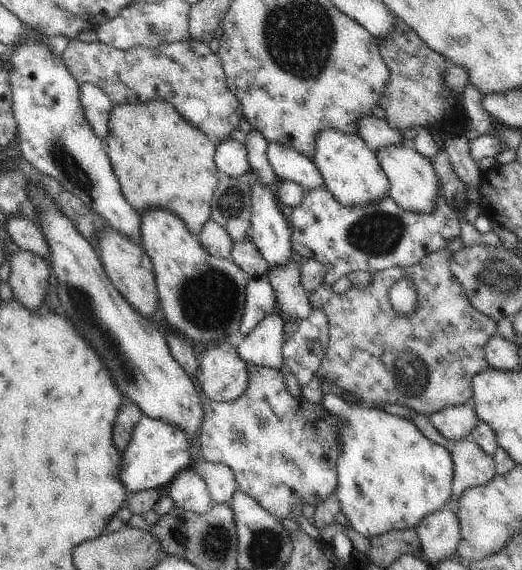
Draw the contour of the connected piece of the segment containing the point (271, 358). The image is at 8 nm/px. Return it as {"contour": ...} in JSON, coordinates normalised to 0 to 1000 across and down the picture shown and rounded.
{"contour":[[[534,546],[511,549],[506,560],[466,595],[452,595],[460,626],[477,640],[540,647],[542,574],[546,554]]]}

